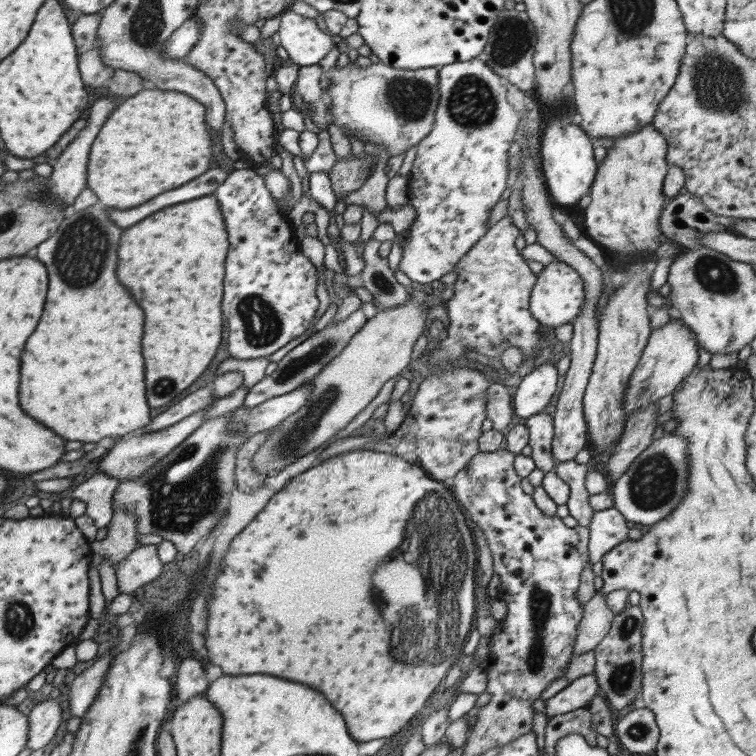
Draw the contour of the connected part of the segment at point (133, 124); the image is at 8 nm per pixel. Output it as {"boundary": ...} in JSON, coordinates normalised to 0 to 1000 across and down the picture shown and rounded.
{"boundary":[[[188,119],[172,132],[164,132],[138,161],[122,190],[115,247],[127,254],[135,270],[167,278],[262,235],[280,217],[280,180],[270,161],[272,148],[262,132],[225,119]]]}

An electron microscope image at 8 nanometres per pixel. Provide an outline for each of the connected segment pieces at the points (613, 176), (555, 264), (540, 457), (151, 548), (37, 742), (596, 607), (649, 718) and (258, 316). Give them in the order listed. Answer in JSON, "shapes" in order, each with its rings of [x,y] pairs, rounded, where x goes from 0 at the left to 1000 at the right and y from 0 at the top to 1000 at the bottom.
{"shapes":[[[[864,163],[817,181],[812,193],[803,197],[802,209],[791,216],[791,230],[778,257],[780,270],[772,280],[775,312],[786,321],[825,341],[847,336],[866,340],[880,325],[872,295],[880,275],[877,242],[885,225],[882,197],[880,180]]],[[[730,345],[724,349],[714,362],[710,373],[702,384],[700,409],[704,418],[716,430],[735,434],[743,429],[758,427],[762,417],[766,417],[770,401],[774,398],[772,372],[753,349],[743,345]]],[[[724,545],[708,548],[696,556],[700,571],[698,587],[704,591],[702,604],[708,615],[725,627],[733,622],[735,611],[731,604],[730,583],[734,575],[731,552]]],[[[206,720],[185,721],[152,754],[156,783],[175,787],[185,775],[212,762],[216,745],[209,739]]],[[[57,923],[56,929],[42,937],[36,948],[38,967],[33,989],[53,992],[69,979],[77,960],[82,958],[78,923],[74,926]]],[[[791,780],[771,802],[771,813],[765,825],[765,841],[759,854],[759,868],[786,861],[804,840],[811,825],[811,807],[802,799],[802,786]]],[[[843,931],[815,958],[820,984],[833,995],[857,996],[870,984],[873,970],[866,944]]],[[[313,220],[283,258],[288,263],[304,320],[294,394],[294,410],[302,429],[302,468],[315,476],[356,472],[384,450],[402,442],[418,421],[423,405],[418,390],[421,360],[407,340],[399,336],[392,304],[352,249],[349,233],[341,233],[336,222]]]]}

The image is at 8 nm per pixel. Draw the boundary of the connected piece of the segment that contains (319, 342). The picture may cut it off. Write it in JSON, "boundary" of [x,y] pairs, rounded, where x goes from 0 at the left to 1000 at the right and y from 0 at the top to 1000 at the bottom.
{"boundary":[[[476,407],[460,421],[434,429],[429,435],[401,451],[366,479],[366,488],[358,496],[349,497],[328,517],[325,526],[323,526],[321,537],[317,538],[332,541],[352,532],[356,526],[378,521],[394,513],[403,503],[413,503],[446,468],[452,466],[452,462],[463,452],[463,448],[481,431],[484,423]]]}

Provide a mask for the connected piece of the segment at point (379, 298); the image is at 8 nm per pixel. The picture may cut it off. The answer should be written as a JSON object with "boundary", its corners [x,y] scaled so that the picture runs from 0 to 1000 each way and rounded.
{"boundary":[[[488,316],[481,325],[479,341],[481,357],[478,360],[480,380],[493,392],[493,402],[503,409],[517,409],[540,399],[545,384],[525,374],[522,358],[513,352],[512,341],[503,341],[500,336],[503,319]]]}

